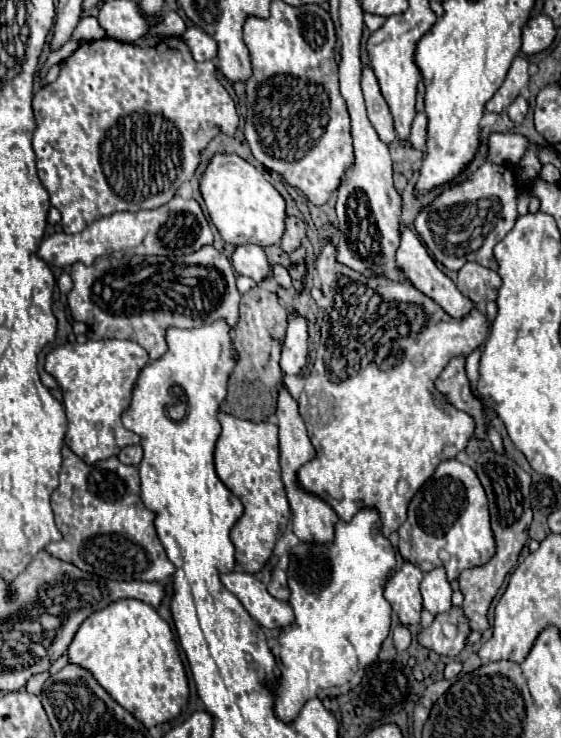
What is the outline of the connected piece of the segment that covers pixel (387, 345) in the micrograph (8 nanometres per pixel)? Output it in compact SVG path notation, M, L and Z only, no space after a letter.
M327 239L319 257L317 273L321 291L331 299L321 325L321 343L309 377L299 397L299 413L307 425L317 457L299 471L299 483L325 499L341 519L351 519L361 507L373 507L383 521L383 535L389 537L407 519L407 507L419 487L433 475L437 465L453 459L473 437L475 421L455 409L439 395L433 395L435 381L453 357L467 357L479 349L489 335L489 319L477 307L463 319L447 315L433 299L423 295L407 279L391 281L385 275L365 277L337 261L337 249Z

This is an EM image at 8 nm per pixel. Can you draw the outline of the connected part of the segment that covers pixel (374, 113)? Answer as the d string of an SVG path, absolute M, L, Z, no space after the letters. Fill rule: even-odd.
M371 67L363 69L361 89L363 89L363 95L365 95L369 121L373 123L379 139L385 141L385 143L391 143L397 137L397 133L393 129L393 117L391 117L389 107L387 107L381 91L379 91L379 85L377 85L377 79L375 79Z

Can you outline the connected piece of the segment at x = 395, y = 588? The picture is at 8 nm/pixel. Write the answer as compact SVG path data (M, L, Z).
M405 561L385 587L385 599L391 603L403 625L417 625L421 619L421 579L423 571L413 563Z

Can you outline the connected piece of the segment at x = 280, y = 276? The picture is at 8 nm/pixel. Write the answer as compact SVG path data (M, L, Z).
M277 265L271 269L271 279L275 279L281 287L289 287L291 285L291 277L287 273L287 269L283 265Z

